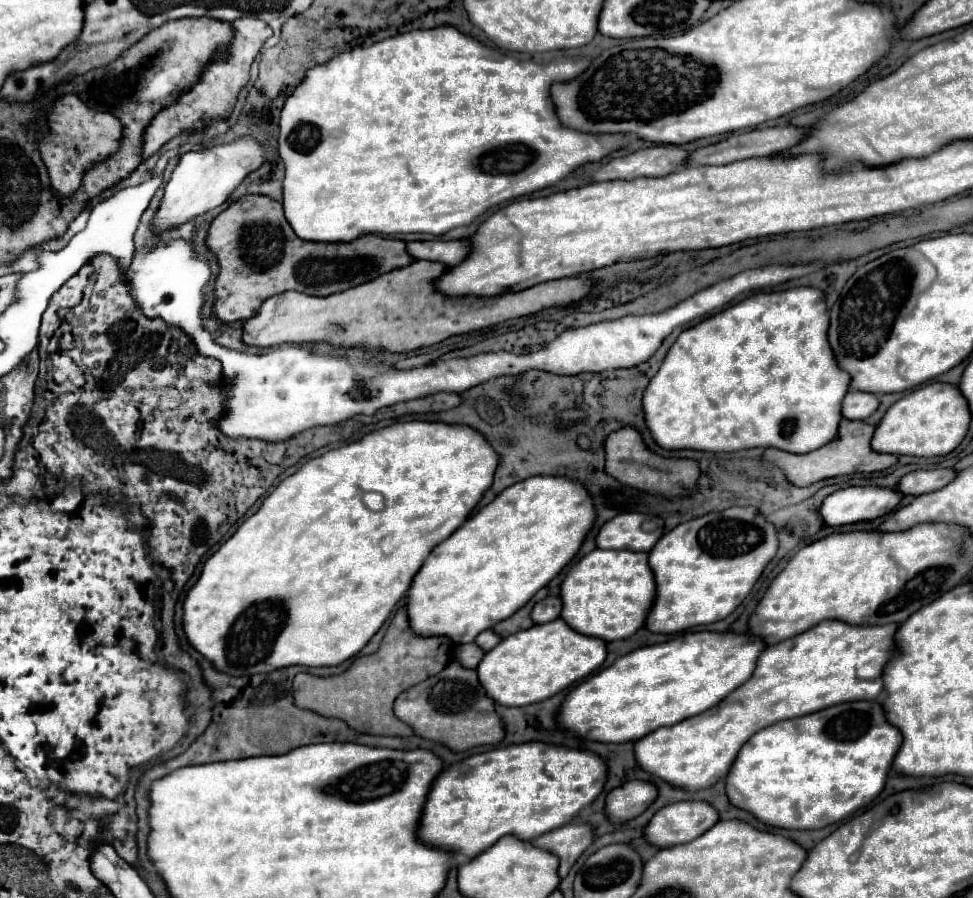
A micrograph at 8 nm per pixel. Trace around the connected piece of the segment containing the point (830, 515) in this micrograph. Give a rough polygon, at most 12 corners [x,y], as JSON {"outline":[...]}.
{"outline":[[847,487],[825,497],[819,515],[841,527],[887,515],[895,489]]}

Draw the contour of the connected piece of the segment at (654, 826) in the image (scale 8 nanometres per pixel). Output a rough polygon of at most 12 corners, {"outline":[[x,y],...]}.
{"outline":[[705,801],[659,809],[643,829],[659,849],[689,843],[719,821]]}

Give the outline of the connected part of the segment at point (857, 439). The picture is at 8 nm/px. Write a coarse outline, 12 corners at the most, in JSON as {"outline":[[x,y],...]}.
{"outline":[[839,423],[821,449],[765,449],[795,487],[849,473],[883,471],[897,455],[875,453],[875,427]]}

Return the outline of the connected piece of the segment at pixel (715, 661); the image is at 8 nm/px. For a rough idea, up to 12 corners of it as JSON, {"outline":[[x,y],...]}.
{"outline":[[689,631],[573,687],[561,729],[627,743],[743,685],[765,643]]}

